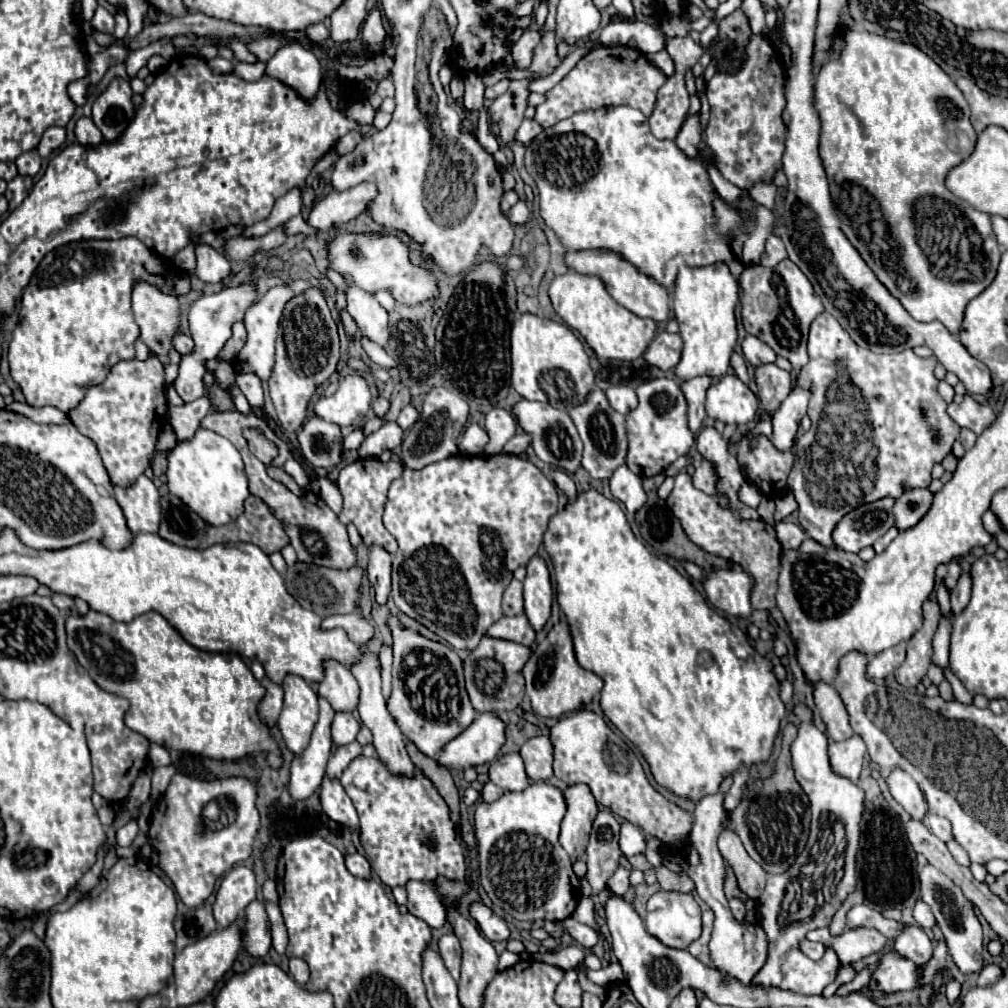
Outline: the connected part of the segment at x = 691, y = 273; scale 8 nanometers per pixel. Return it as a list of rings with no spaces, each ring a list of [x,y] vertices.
[[[727,263],[705,267],[683,265],[679,269],[673,287],[673,315],[679,323],[679,333],[683,339],[681,361],[675,367],[675,373],[681,379],[691,379],[697,375],[719,377],[729,371],[729,357],[737,345],[737,301],[739,285],[731,275]]]

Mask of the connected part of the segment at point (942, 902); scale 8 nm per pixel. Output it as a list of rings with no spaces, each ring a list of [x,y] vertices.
[[[929,863],[925,867],[921,867],[919,881],[921,881],[921,899],[931,907],[931,913],[937,919],[937,925],[947,941],[947,947],[949,947],[949,953],[951,953],[955,965],[963,973],[981,971],[981,967],[983,967],[983,959],[981,959],[983,933],[981,933],[981,923],[973,911],[971,901],[967,901],[967,897],[963,895],[959,885],[953,883],[953,879],[949,879],[945,873],[941,873],[939,869],[935,869]]]

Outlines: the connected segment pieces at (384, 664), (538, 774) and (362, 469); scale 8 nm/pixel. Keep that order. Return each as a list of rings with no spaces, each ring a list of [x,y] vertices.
[[[383,645],[379,652],[379,660],[381,664],[381,678],[382,678],[382,691],[385,699],[388,698],[391,693],[392,676],[391,668],[393,662],[393,650],[392,648]]]
[[[545,735],[531,737],[521,747],[521,757],[527,769],[527,775],[533,781],[547,781],[553,775],[551,761],[553,761],[553,749],[551,741]]]
[[[371,457],[371,459],[359,459],[359,461],[347,465],[345,469],[341,469],[339,479],[337,479],[337,487],[343,495],[343,513],[339,515],[339,521],[345,525],[353,523],[359,529],[359,535],[363,537],[363,541],[367,545],[377,543],[377,545],[385,547],[389,553],[397,551],[397,541],[383,525],[383,509],[387,503],[389,485],[395,479],[399,479],[401,475],[403,475],[403,465],[397,459],[383,463],[375,457]]]

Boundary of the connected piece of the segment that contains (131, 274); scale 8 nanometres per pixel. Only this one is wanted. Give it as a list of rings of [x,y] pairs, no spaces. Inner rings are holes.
[[[123,237],[117,241],[75,241],[61,245],[43,257],[29,285],[23,289],[19,325],[9,343],[11,377],[21,387],[29,405],[51,405],[69,413],[81,403],[91,381],[103,381],[111,365],[119,359],[135,357],[133,343],[137,339],[137,323],[131,311],[131,289],[135,279],[155,279],[155,285],[161,285],[161,289],[167,289],[171,295],[183,295],[189,291],[189,277],[175,273],[171,265],[167,265],[165,271],[165,261],[151,253],[141,241],[135,241],[135,237]]]

